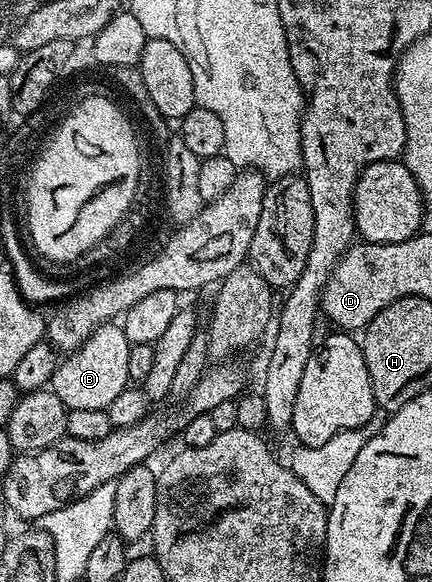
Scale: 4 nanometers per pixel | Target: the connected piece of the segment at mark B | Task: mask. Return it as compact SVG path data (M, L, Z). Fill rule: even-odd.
M106 324L91 332L91 336L87 336L78 350L58 361L51 389L55 396L59 396L59 400L63 400L66 411L79 408L109 409L111 400L115 400L115 396L119 396L119 392L130 385L127 376L127 352L130 345L124 325Z

